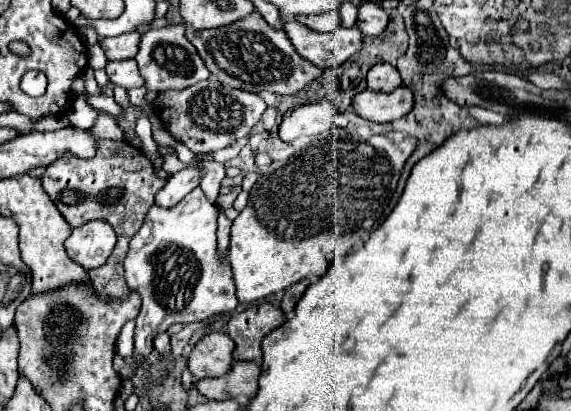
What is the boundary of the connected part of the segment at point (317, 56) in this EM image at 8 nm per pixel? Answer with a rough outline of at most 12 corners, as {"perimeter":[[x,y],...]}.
{"perimeter":[[295,19],[285,33],[297,53],[321,69],[361,49],[357,27],[317,33]]}

